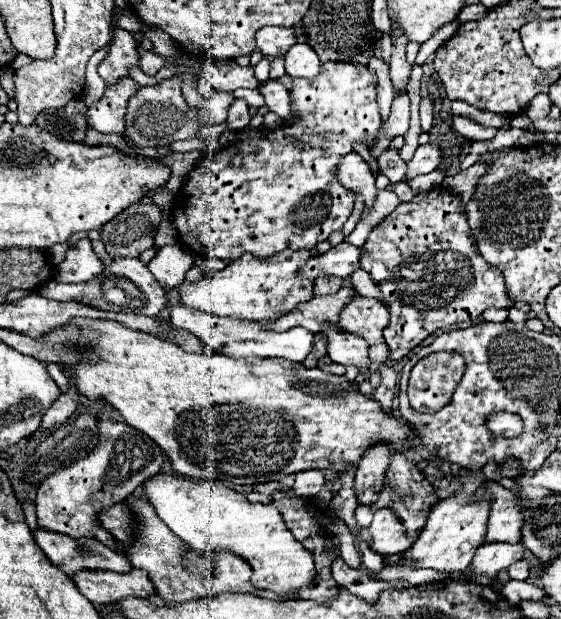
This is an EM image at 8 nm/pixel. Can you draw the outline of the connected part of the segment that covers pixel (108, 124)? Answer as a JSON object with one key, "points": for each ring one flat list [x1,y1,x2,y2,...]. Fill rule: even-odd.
{"points":[[131,78,119,80,117,86,105,90,103,98,97,100,87,110,87,124,89,128,101,132,101,134,123,134,125,130,125,108,129,102,129,96,137,92,139,84]]}

